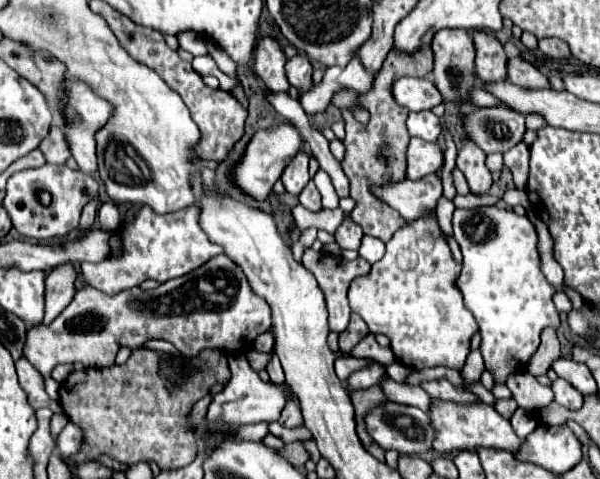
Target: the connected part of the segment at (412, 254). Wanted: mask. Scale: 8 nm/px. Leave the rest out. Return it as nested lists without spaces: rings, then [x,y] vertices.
[[[431,211],[415,221],[407,221],[391,237],[383,259],[371,267],[371,273],[351,283],[349,305],[373,335],[383,333],[389,337],[391,349],[403,365],[411,369],[437,365],[461,369],[471,351],[471,337],[479,327],[457,287],[459,273],[461,265],[453,261],[447,239]]]

